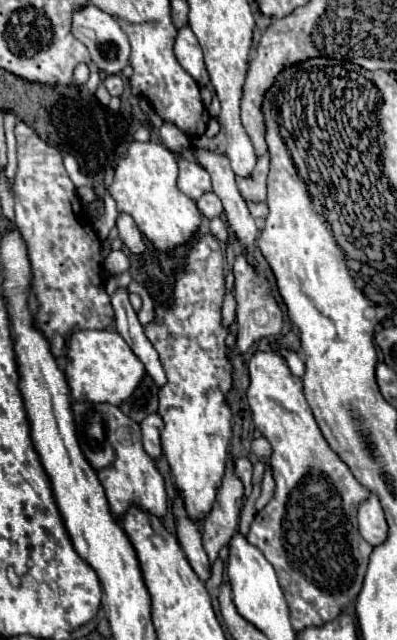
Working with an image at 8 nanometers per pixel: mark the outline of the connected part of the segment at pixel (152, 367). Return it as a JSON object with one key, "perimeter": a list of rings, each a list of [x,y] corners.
{"perimeter":[[[118,288],[110,296],[110,302],[114,308],[114,320],[116,320],[118,334],[128,342],[132,352],[142,360],[142,364],[146,366],[146,372],[154,378],[154,382],[158,386],[162,386],[166,382],[166,376],[164,376],[158,352],[152,346],[152,342],[146,338],[144,328],[142,328],[140,320],[136,318],[136,310],[132,308],[132,304],[128,300],[128,290]]]}

